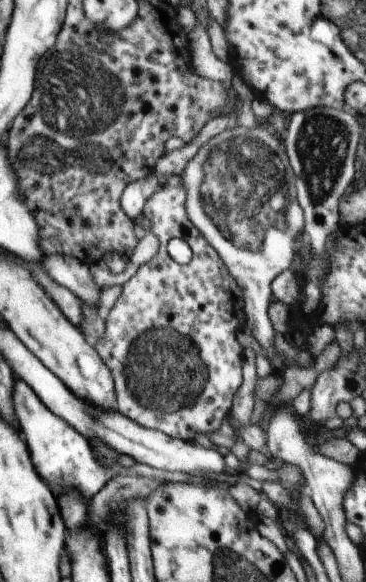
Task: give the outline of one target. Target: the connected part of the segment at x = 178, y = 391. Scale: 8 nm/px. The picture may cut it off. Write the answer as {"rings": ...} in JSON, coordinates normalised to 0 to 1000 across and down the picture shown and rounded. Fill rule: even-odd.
{"rings":[[[456,302],[437,314],[440,321],[391,357],[391,371],[415,383],[410,397],[437,414],[434,431],[339,486],[314,524],[281,538],[287,576],[257,598],[309,643],[320,704],[391,734],[522,759],[538,744],[571,746],[604,734],[609,718],[634,703],[637,679],[658,665],[669,596],[648,584],[648,562],[658,558],[648,534],[667,517],[661,497],[601,438],[516,380],[495,302]],[[473,407],[503,411],[519,421],[527,443],[516,454],[489,454],[456,435],[456,416]]]}

